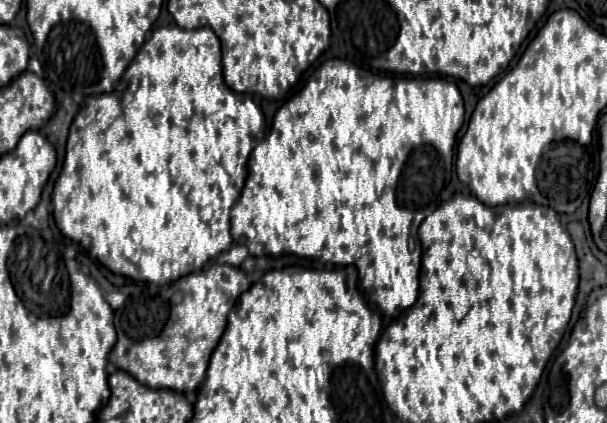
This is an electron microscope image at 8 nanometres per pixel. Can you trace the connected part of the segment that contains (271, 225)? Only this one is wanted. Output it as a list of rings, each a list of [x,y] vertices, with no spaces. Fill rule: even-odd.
[[[327,59],[323,61],[303,83],[303,87],[285,101],[275,117],[271,131],[267,137],[251,151],[247,161],[247,179],[241,189],[241,197],[231,207],[231,237],[235,243],[245,245],[251,255],[265,255],[265,245],[269,255],[281,255],[281,253],[295,253],[299,257],[313,257],[323,263],[331,265],[355,265],[359,271],[361,285],[369,297],[371,303],[375,303],[387,317],[395,319],[401,315],[401,311],[409,309],[417,297],[419,297],[419,263],[421,263],[421,243],[417,239],[417,229],[421,221],[433,213],[445,199],[443,191],[447,189],[453,173],[453,145],[457,131],[463,125],[463,97],[459,95],[459,89],[449,79],[423,79],[423,77],[399,77],[399,75],[385,75],[375,71],[365,71],[345,59]]]

